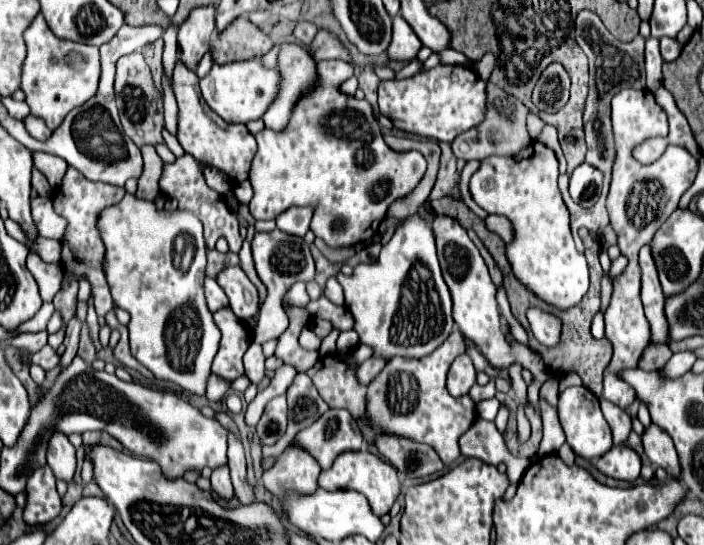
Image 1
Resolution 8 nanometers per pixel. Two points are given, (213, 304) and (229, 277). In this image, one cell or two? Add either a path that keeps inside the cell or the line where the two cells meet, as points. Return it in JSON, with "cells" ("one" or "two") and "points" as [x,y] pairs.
{"cells":"two","points":[[216,279],[218,281],[218,284],[224,289],[226,296],[228,297],[229,307]]}

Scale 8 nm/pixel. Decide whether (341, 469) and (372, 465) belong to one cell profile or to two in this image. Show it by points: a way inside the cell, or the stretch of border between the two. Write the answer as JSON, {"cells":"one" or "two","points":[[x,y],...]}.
{"cells":"one","points":[[354,458]]}

